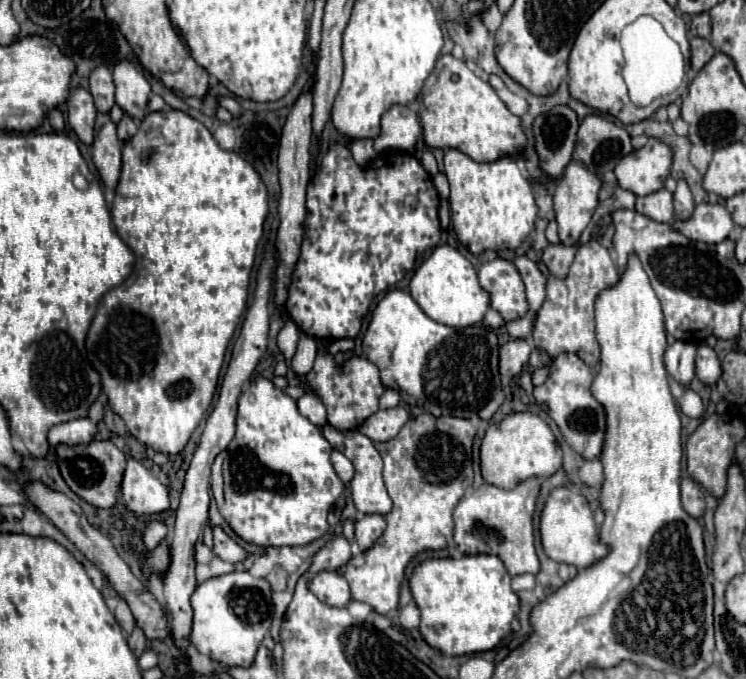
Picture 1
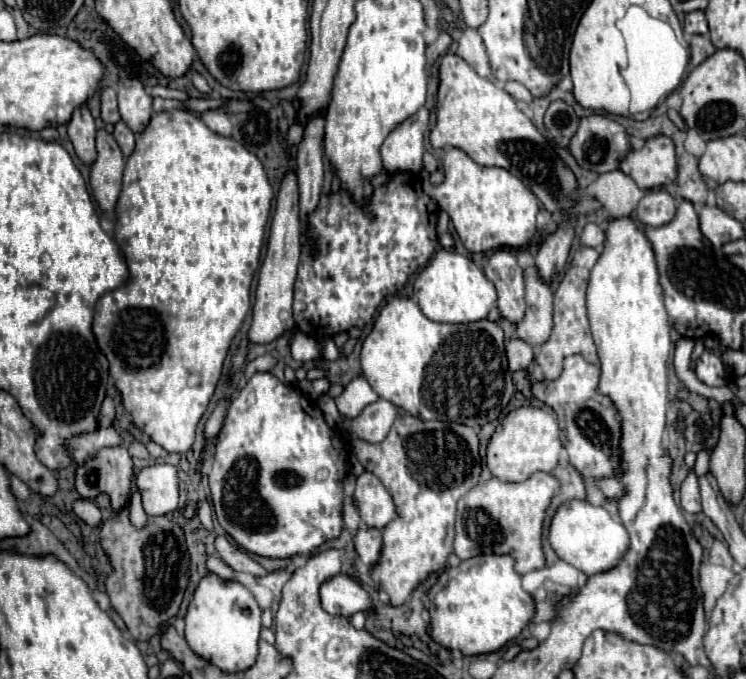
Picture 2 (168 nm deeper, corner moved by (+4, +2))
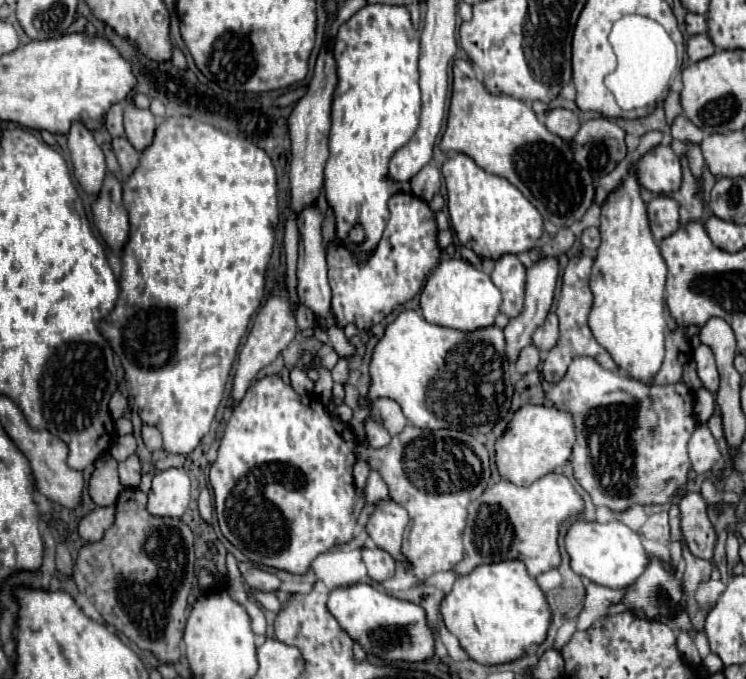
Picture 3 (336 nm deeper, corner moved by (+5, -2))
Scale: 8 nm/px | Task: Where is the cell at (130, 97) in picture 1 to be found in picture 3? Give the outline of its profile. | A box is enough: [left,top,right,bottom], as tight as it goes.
[124,104,156,152]

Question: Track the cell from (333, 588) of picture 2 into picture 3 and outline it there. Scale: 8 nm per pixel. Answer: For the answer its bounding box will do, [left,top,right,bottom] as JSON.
[328,584,434,662]

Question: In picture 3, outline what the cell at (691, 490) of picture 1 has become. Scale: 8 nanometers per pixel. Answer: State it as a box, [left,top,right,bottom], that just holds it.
[678,492,716,560]

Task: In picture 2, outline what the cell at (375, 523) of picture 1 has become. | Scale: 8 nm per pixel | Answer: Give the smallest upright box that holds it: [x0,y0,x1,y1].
[353,528,381,566]

